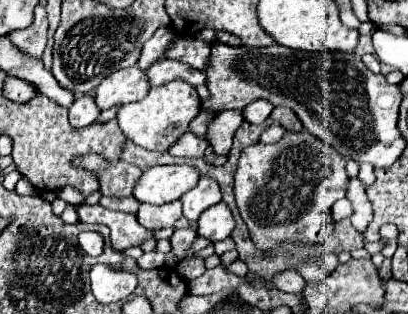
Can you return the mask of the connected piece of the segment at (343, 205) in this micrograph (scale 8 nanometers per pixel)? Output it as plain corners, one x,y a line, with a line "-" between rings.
347,198
338,200
332,207
332,217
335,217
335,221
349,219
351,215
353,215
353,207

